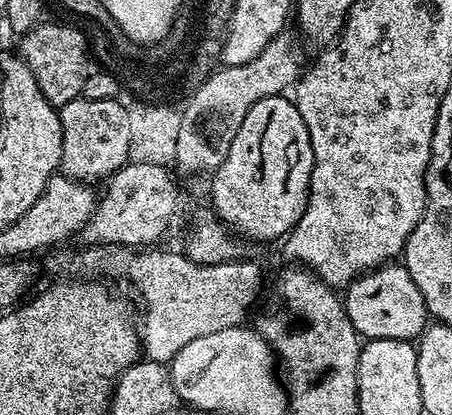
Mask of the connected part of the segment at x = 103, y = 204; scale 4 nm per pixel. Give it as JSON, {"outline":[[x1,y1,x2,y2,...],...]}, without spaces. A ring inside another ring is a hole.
{"outline":[[138,162,137,164,126,164,123,168,118,169,115,174,110,177,107,181,108,184,108,193,105,196,101,195,99,200,97,201,96,208,92,211,92,217,84,223,84,227,80,229,78,236,79,239,84,239,83,242,88,246,113,246,112,244,125,244,126,247,132,248,128,250,140,250,145,246,156,246,159,240,164,240,167,238,171,232,176,232,180,227,185,227,186,224,186,216,184,220,184,196,180,193,180,188,176,185,177,177,173,175,169,169,163,168,161,165,151,165,149,162]]}

